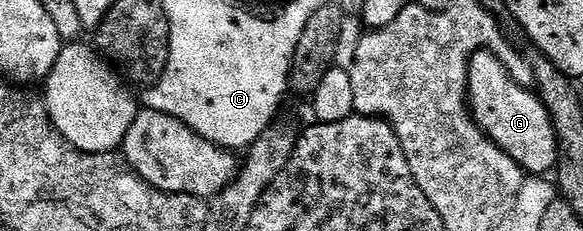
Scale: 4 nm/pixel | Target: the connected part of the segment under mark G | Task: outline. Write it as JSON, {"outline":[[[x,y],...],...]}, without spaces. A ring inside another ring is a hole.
{"outline":[[[480,51],[471,56],[467,72],[467,95],[471,115],[481,127],[481,131],[490,141],[497,143],[497,147],[501,147],[501,151],[505,151],[509,159],[513,159],[520,165],[524,174],[547,175],[550,174],[550,169],[552,172],[556,168],[559,159],[559,143],[555,140],[551,117],[545,111],[538,96],[530,88],[518,85],[507,74],[507,68],[493,54]]]}

